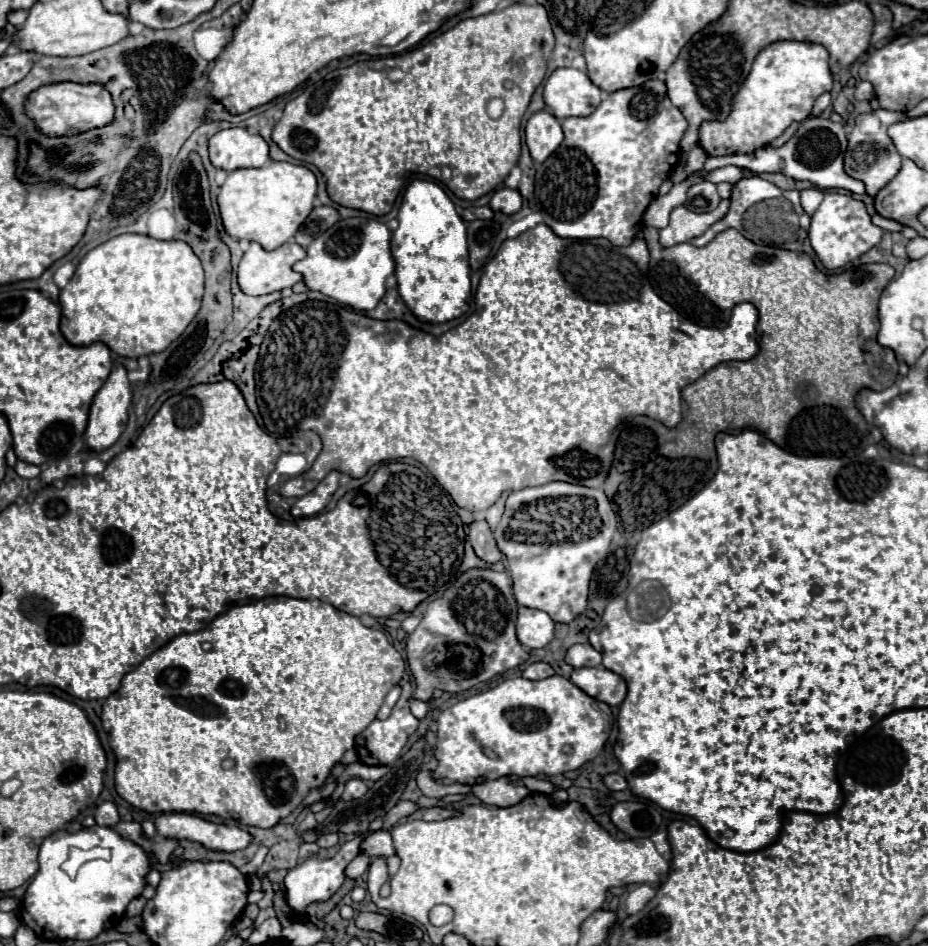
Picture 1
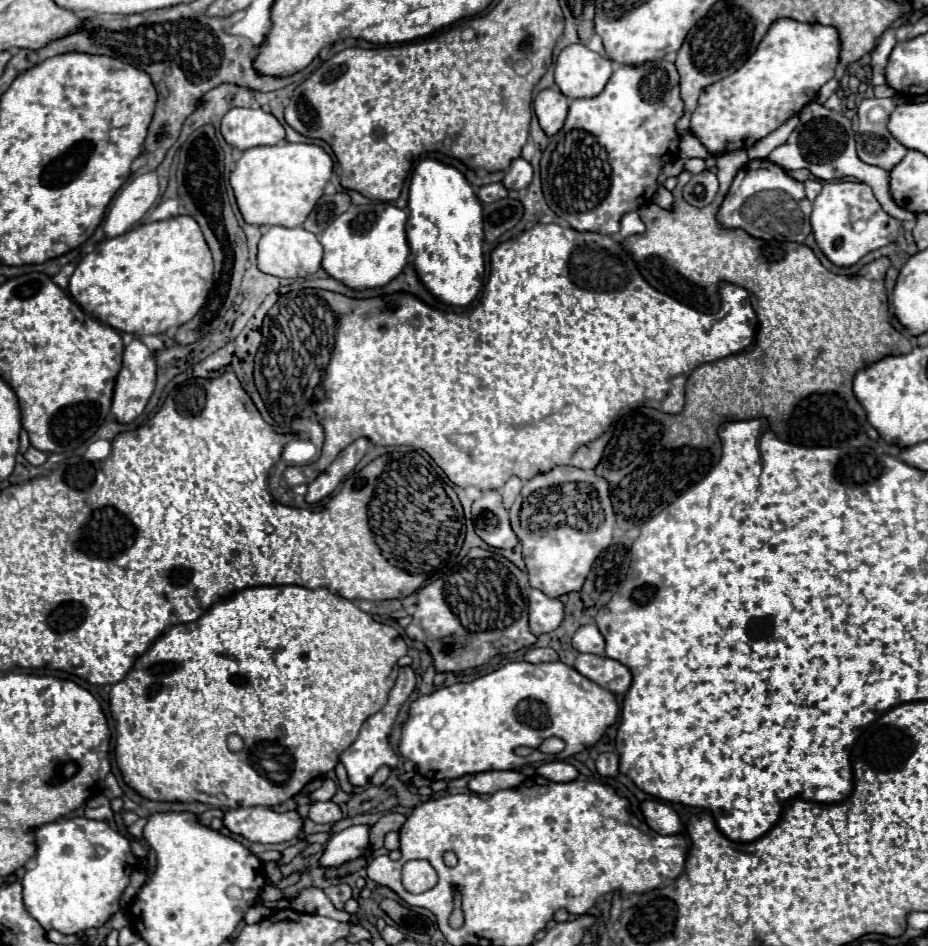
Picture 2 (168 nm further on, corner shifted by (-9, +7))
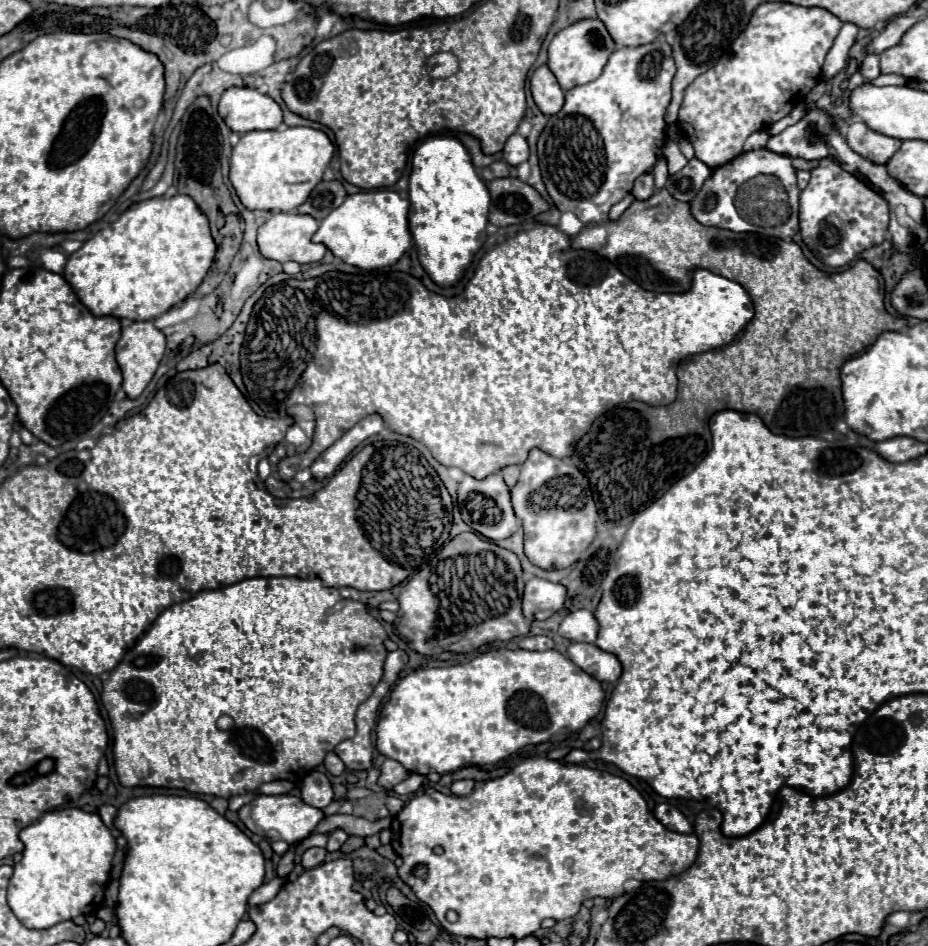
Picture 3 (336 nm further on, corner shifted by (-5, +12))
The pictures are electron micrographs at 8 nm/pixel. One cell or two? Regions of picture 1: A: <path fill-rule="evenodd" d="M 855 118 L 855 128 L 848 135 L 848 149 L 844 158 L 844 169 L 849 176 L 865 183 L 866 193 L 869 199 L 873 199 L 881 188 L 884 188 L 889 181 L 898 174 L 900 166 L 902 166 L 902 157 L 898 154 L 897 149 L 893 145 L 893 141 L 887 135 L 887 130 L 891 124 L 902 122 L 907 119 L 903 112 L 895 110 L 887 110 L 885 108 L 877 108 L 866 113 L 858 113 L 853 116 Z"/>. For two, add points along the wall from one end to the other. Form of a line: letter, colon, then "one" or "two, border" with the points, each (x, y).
A: one

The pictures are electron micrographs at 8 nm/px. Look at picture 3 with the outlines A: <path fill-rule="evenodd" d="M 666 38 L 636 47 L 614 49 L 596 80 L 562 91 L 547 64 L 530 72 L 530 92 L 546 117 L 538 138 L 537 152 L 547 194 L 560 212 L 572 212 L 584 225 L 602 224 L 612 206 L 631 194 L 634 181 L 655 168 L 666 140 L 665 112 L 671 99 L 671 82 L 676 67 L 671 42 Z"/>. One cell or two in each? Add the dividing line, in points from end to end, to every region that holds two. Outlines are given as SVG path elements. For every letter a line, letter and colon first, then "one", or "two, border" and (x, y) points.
A: two, border (565, 91), (564, 103), (555, 113), (546, 118)

